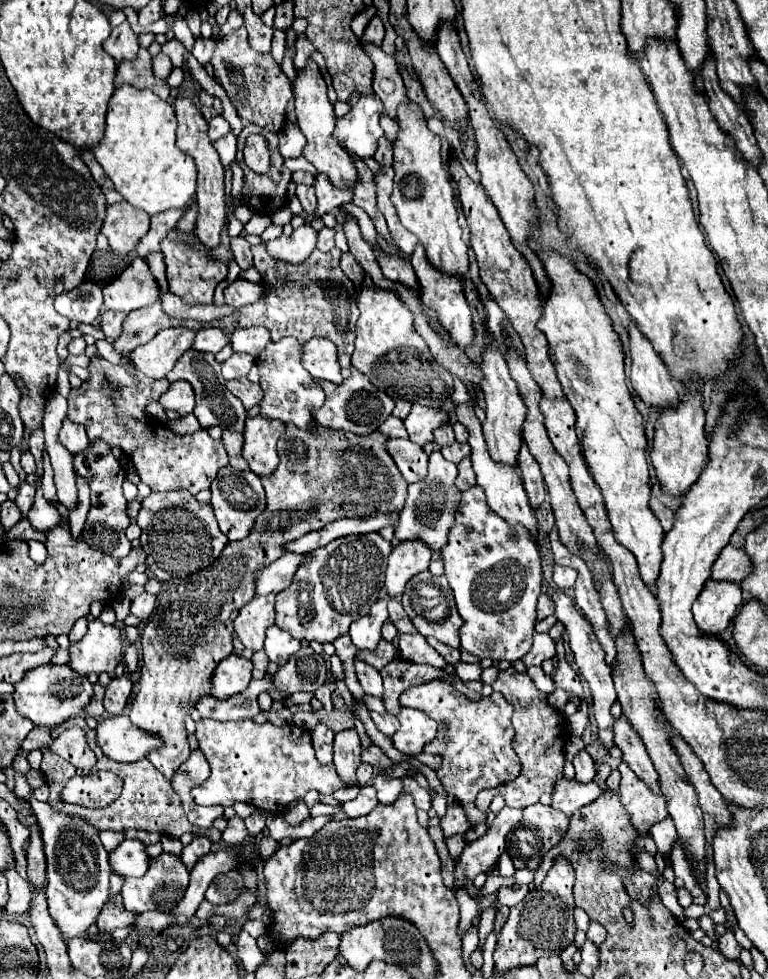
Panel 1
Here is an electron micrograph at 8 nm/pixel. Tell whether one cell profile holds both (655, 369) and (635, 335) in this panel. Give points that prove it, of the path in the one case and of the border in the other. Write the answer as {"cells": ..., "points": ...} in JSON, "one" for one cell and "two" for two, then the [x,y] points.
{"cells":"one","points":[[647,351]]}

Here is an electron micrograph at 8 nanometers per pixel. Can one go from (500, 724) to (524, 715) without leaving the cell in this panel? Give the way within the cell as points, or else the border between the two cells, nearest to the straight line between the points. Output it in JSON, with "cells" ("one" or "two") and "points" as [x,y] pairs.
{"cells":"two","points":[[517,776],[521,773],[521,759],[514,749],[515,729],[511,722],[514,708],[503,694],[494,692]]}

